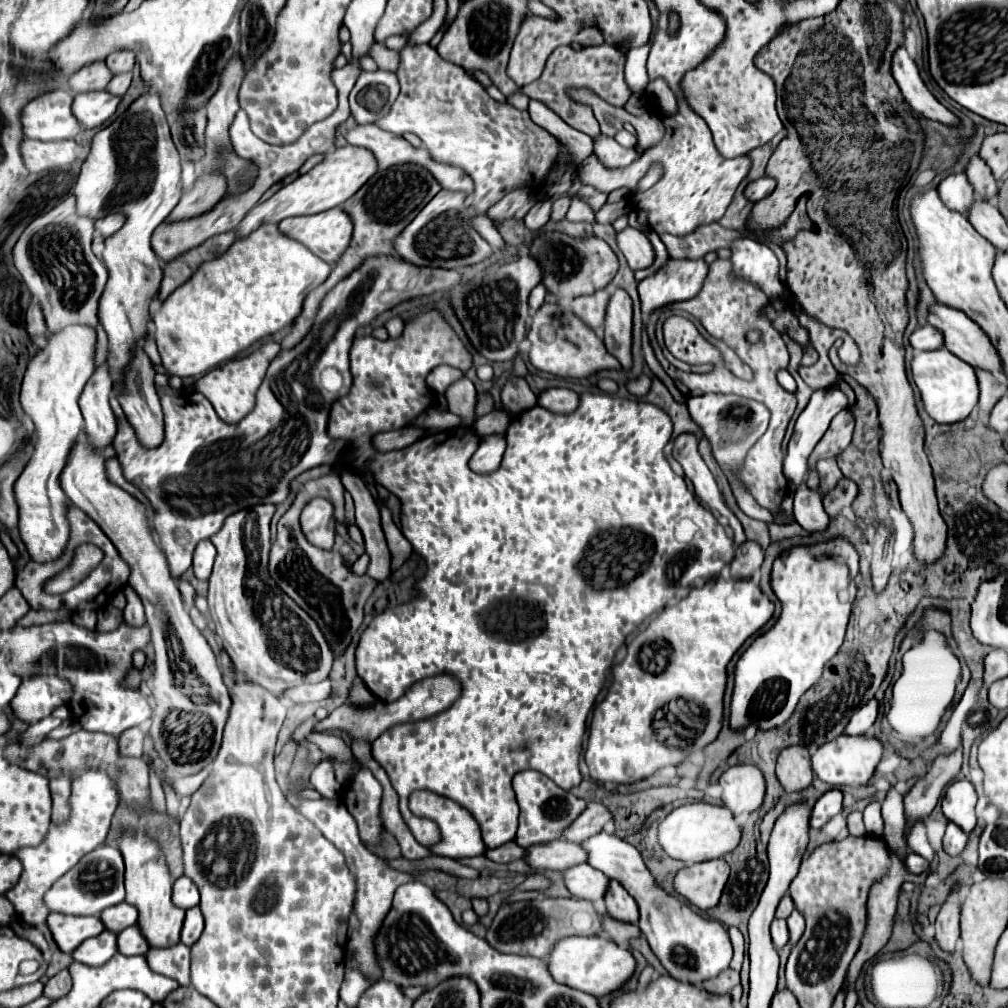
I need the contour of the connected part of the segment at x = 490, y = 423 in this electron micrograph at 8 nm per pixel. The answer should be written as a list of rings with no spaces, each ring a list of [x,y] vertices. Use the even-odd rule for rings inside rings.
[[[493,410],[485,416],[479,416],[475,422],[475,432],[479,430],[479,436],[489,436],[489,434],[505,434],[509,424],[509,416],[503,410]]]

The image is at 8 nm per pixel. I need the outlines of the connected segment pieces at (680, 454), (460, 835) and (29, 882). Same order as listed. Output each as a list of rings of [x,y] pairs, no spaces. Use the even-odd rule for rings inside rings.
[[[681,434],[675,438],[675,448],[673,448],[673,458],[683,466],[685,476],[693,482],[697,498],[701,498],[711,510],[719,512],[729,520],[729,526],[733,528],[733,540],[735,544],[741,544],[745,540],[741,522],[735,518],[735,514],[727,508],[723,502],[723,496],[717,488],[715,476],[703,462],[699,450],[697,450],[697,438],[693,434]]]
[[[427,790],[415,792],[413,794],[413,800],[417,802],[417,814],[419,816],[429,816],[439,826],[441,840],[439,840],[439,844],[431,846],[431,852],[433,854],[449,854],[451,858],[461,860],[461,858],[475,857],[485,852],[479,826],[477,826],[477,822],[473,820],[473,816],[465,808],[461,808],[459,804],[455,804],[455,802],[443,798],[443,796],[437,796],[433,792],[427,792]]]
[[[89,768],[81,776],[71,782],[71,796],[69,796],[69,816],[63,824],[51,822],[47,836],[39,846],[19,848],[15,856],[23,864],[23,872],[19,882],[7,892],[7,900],[15,906],[17,916],[29,924],[39,926],[45,924],[49,916],[49,908],[43,904],[45,892],[65,874],[69,872],[87,852],[95,850],[97,846],[105,844],[105,838],[111,828],[113,812],[119,806],[119,792],[115,782],[103,772],[103,768]]]

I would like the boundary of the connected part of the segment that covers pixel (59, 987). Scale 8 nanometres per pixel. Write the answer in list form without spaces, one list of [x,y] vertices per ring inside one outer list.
[[[61,970],[59,974],[55,974],[53,978],[49,978],[49,980],[45,982],[43,994],[49,996],[49,998],[63,998],[69,990],[71,990],[69,970]]]

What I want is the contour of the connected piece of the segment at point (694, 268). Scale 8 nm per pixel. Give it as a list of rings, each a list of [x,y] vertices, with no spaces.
[[[671,260],[667,268],[639,282],[641,310],[651,314],[653,310],[693,298],[707,276],[707,264],[703,260]]]

